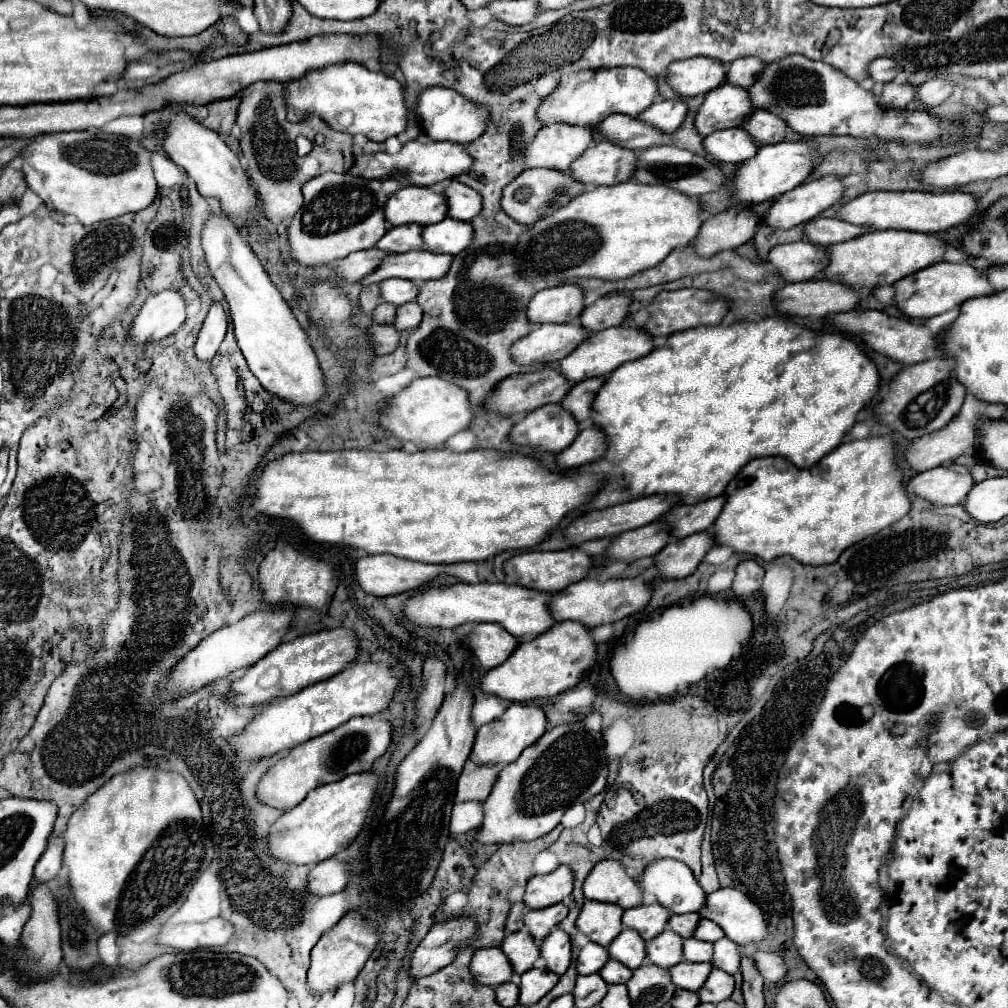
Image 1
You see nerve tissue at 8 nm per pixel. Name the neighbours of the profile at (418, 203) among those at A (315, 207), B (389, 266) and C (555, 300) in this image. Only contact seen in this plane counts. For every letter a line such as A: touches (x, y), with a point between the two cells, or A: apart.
A: touches (384, 213)
B: apart
C: apart

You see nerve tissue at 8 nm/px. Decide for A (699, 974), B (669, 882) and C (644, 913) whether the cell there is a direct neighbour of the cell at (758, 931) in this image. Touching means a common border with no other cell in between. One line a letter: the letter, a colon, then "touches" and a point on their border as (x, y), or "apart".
A: apart
B: touches (704, 903)
C: apart

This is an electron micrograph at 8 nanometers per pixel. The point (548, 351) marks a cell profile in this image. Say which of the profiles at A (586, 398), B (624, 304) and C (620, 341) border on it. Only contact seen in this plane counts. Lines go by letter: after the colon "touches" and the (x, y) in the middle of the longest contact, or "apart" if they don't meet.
A: apart
B: touches (583, 326)
C: touches (575, 348)

